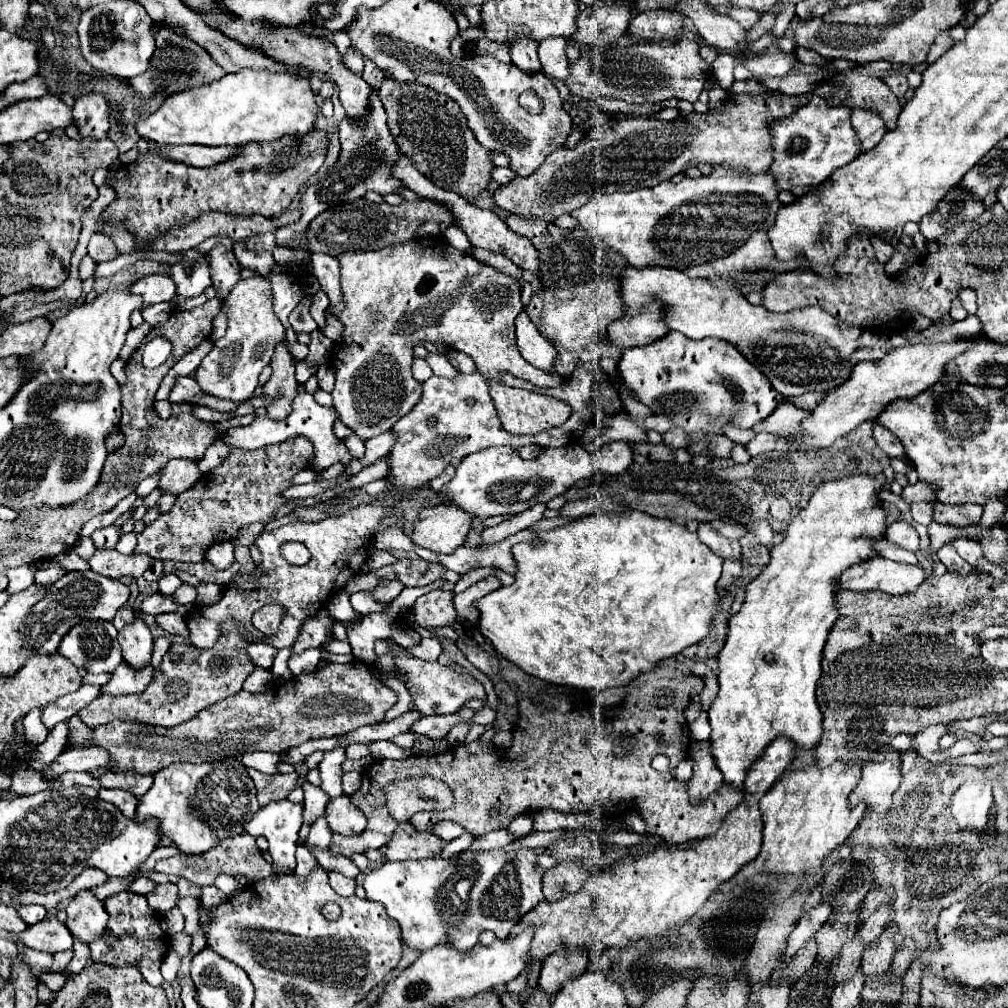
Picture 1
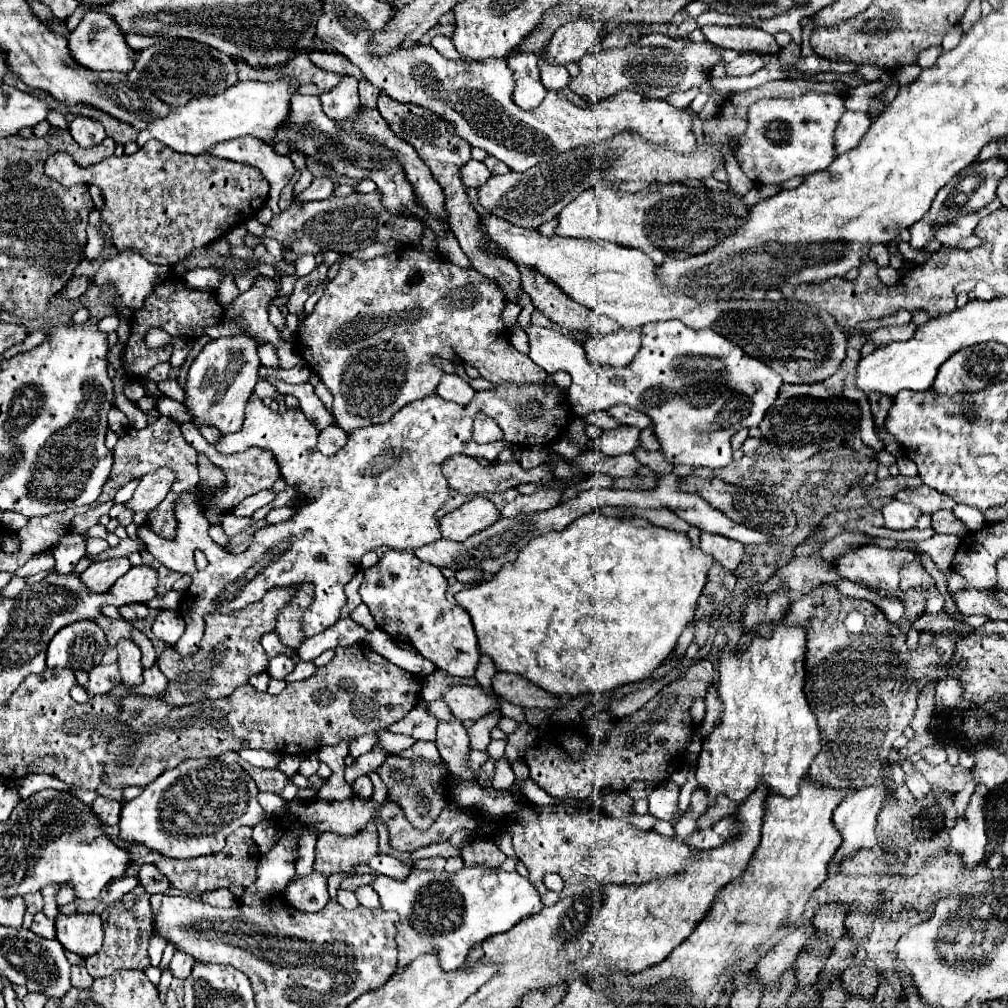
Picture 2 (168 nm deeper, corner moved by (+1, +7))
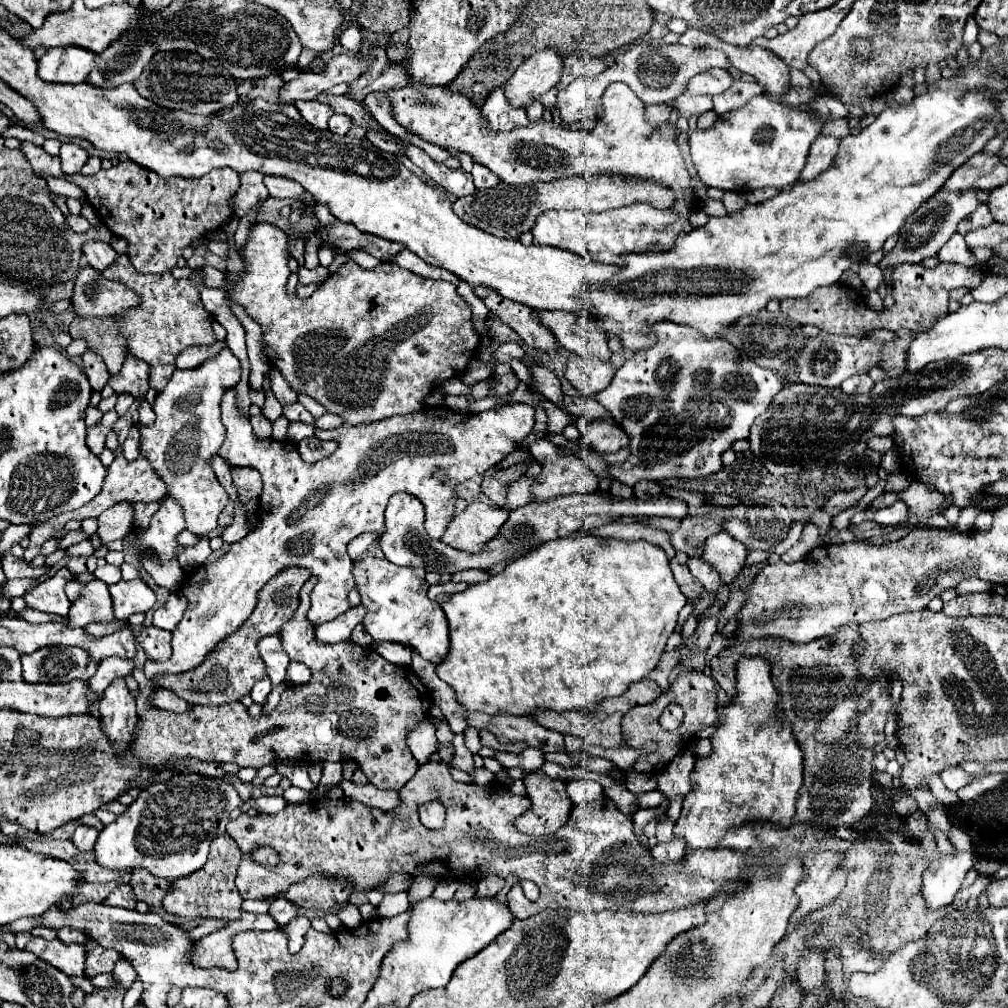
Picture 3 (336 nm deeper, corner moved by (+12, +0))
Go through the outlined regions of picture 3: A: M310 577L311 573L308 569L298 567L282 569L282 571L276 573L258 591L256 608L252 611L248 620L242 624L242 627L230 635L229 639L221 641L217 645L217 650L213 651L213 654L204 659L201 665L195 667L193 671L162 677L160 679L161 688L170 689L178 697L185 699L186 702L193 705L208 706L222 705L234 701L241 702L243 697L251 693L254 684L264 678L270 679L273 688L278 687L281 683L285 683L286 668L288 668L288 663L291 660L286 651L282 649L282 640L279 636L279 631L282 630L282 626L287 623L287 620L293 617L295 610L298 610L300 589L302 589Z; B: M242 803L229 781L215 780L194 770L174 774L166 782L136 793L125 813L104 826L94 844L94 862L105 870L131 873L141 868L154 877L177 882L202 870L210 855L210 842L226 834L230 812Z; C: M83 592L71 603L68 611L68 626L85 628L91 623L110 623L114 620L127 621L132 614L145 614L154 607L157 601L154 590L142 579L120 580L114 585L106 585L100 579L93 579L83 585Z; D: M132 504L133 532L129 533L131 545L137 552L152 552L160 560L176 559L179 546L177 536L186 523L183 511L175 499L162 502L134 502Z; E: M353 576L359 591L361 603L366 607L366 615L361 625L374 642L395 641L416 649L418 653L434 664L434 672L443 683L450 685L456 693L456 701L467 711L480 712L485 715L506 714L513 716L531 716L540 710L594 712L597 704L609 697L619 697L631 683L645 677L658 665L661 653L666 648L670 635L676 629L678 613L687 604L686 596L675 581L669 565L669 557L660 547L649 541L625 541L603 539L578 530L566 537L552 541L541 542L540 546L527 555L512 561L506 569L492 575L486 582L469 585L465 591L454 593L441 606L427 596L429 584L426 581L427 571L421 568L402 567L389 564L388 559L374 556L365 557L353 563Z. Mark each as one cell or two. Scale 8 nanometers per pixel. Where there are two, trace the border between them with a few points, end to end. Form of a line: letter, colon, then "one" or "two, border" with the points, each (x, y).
A: two, border (278, 634), (267, 635), (257, 644), (259, 655), (265, 665), (267, 677)
B: one
C: two, border (109, 586), (108, 591), (115, 619)
D: two, border (160, 503), (151, 516), (149, 525), (140, 532), (133, 532)
E: two, border (441, 606), (447, 623), (449, 646), (445, 656), (434, 665)

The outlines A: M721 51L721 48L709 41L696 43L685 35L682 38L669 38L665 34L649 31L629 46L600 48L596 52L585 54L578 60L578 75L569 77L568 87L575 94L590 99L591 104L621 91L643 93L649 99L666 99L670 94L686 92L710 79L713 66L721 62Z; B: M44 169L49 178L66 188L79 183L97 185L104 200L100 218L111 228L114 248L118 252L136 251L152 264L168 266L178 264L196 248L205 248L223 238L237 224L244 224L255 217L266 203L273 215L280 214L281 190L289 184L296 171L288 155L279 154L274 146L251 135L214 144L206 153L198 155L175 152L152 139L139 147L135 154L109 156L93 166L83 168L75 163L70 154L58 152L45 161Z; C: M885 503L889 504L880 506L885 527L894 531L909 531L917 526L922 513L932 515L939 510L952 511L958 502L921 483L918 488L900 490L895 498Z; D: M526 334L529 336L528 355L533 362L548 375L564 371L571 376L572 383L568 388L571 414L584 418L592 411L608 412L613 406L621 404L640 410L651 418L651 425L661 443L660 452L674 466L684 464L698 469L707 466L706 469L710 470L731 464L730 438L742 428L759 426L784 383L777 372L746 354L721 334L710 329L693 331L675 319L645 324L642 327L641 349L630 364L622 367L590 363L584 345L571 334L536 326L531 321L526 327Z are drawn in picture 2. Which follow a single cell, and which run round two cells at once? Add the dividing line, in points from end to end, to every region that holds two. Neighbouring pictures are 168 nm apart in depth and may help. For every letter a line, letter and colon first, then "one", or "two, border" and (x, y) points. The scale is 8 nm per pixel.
A: one
B: two, border (206, 153), (254, 165), (268, 181), (269, 192), (267, 202)
C: two, border (894, 498), (911, 503), (921, 513)
D: one

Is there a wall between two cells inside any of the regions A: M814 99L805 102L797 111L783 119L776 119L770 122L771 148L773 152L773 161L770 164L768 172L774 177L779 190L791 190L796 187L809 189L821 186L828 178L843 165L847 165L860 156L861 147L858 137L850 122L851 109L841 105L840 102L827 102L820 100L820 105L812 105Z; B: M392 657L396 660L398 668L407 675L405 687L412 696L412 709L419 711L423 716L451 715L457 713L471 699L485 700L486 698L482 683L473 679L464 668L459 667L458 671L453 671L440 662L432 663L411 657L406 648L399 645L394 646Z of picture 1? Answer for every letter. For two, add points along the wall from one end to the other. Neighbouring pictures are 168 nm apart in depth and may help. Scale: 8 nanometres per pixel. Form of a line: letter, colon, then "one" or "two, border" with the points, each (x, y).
A: one
B: one

